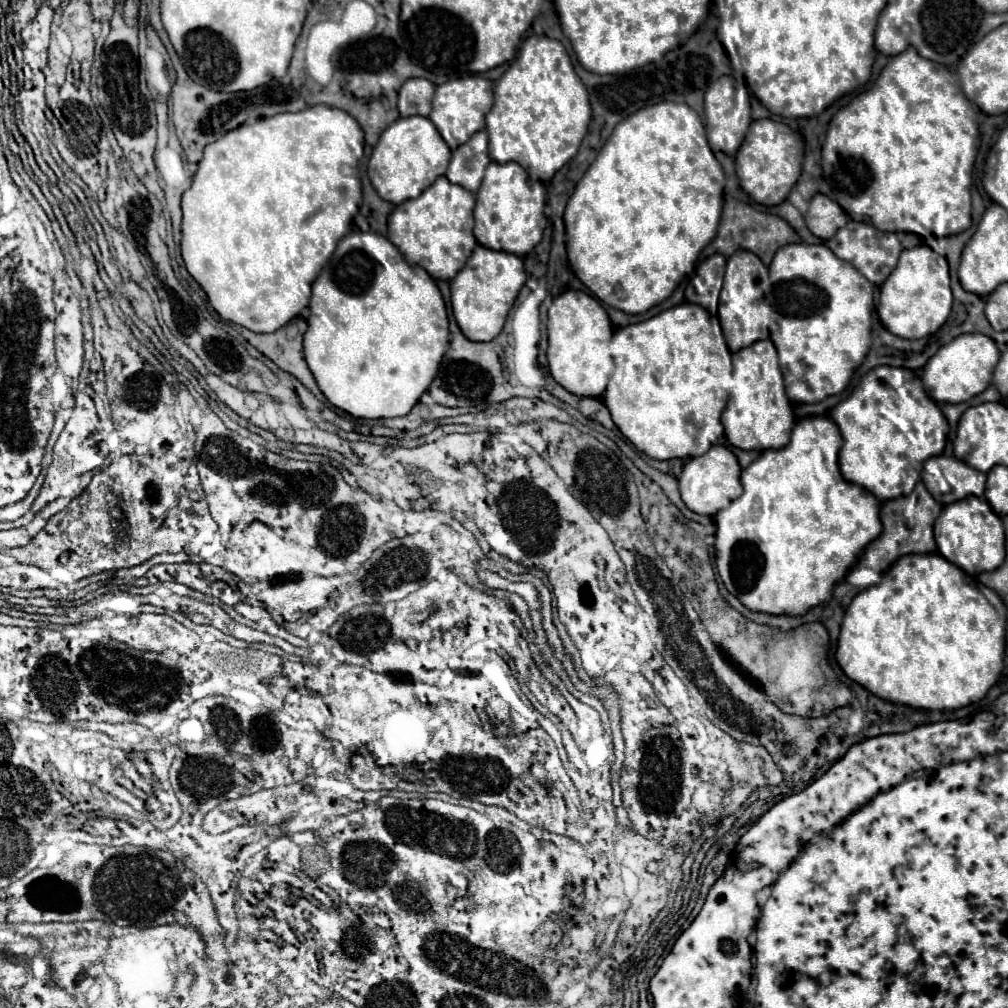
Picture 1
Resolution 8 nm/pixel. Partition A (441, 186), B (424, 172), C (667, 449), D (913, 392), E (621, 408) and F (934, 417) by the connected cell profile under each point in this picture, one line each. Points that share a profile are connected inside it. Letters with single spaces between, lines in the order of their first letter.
A
B
C E
D F

